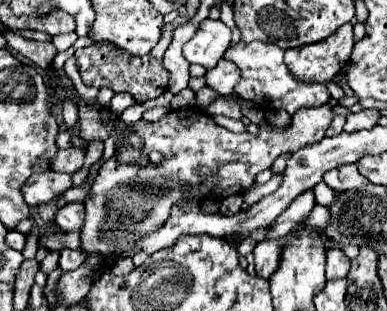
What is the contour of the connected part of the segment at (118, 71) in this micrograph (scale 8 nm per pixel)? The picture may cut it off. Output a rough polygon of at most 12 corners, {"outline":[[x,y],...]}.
{"outline":[[178,16],[146,56],[94,42],[76,50],[84,84],[130,92],[138,104],[168,88],[162,64]]}

